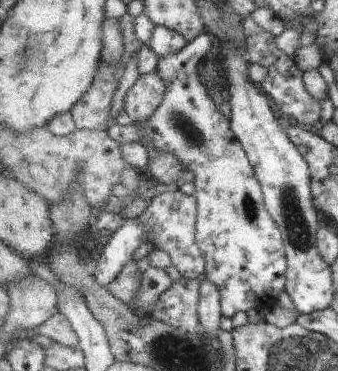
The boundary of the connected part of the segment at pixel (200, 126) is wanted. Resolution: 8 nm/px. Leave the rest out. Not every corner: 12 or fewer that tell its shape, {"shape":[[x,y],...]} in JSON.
{"shape":[[210,33],[161,57],[165,98],[120,144],[194,175],[222,316],[279,304],[284,236],[199,74]]}

